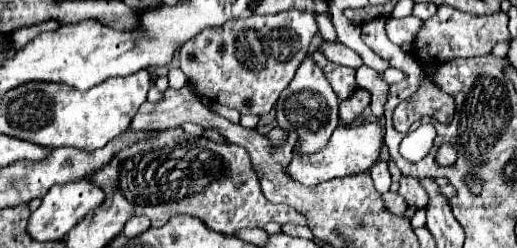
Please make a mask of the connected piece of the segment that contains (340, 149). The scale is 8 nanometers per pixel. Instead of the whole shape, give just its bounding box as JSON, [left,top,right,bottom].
[287,122,385,186]

